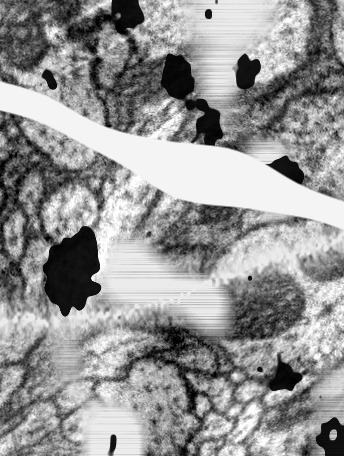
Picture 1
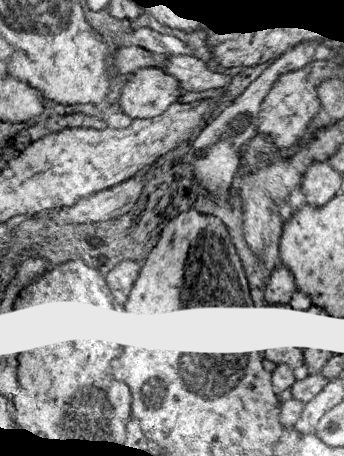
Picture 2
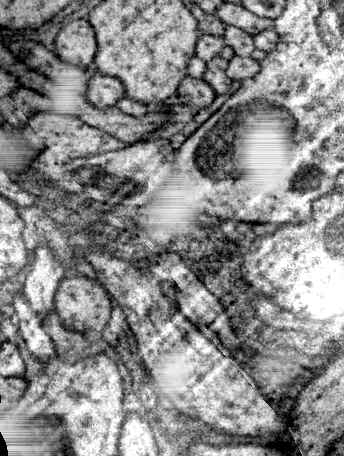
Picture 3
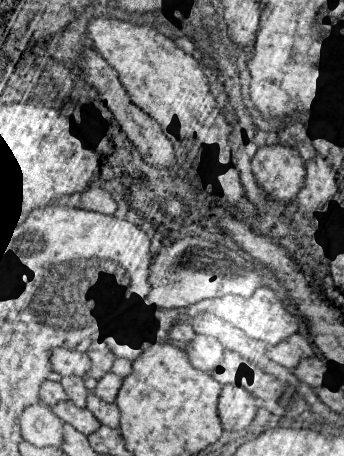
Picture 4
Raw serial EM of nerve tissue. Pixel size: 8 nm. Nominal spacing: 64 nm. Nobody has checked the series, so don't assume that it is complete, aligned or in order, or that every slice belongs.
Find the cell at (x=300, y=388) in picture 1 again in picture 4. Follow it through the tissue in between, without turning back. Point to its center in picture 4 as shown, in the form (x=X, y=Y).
(x=51, y=392)

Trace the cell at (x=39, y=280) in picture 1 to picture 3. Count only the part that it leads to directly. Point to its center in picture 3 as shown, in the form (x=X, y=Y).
(x=41, y=280)

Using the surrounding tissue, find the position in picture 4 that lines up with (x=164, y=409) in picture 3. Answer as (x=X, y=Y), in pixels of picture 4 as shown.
(x=209, y=64)

